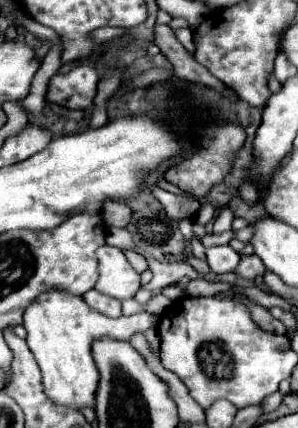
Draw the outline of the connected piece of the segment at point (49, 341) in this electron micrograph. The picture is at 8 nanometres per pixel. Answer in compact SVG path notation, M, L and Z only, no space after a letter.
M49 291L35 299L25 311L23 327L27 329L27 345L37 359L43 373L43 391L55 403L67 409L81 411L85 407L95 409L95 389L99 373L91 357L91 343L101 335L111 335L117 339L131 339L135 333L145 333L155 327L151 313L135 313L131 317L109 319L99 311L87 307L83 297L75 297L63 291Z

